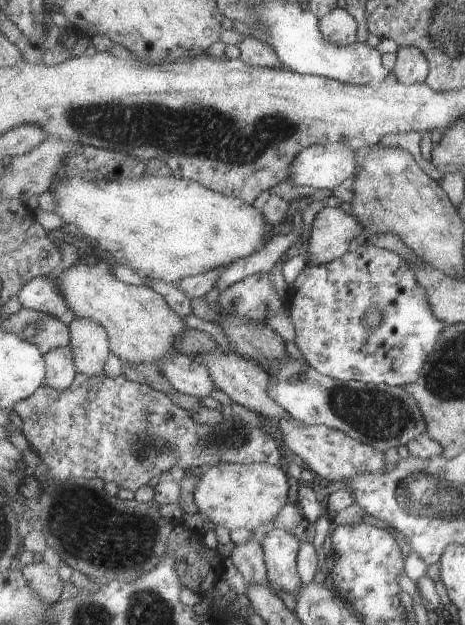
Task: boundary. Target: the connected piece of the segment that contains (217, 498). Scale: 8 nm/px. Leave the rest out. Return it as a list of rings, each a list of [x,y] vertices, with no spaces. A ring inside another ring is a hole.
[[[219,462],[204,468],[195,492],[201,515],[215,525],[229,528],[258,529],[292,502],[294,482],[286,469],[270,463],[232,464]]]

